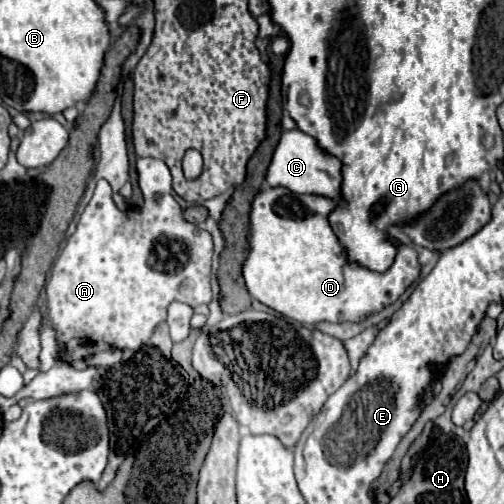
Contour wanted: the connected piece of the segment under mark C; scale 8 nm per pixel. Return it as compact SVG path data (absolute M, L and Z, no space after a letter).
M299 129L283 131L271 165L267 169L265 181L271 187L285 187L293 193L313 193L313 195L323 195L331 199L339 199L339 187L341 187L341 163L335 157L329 157L325 151L317 149L317 143L313 137Z

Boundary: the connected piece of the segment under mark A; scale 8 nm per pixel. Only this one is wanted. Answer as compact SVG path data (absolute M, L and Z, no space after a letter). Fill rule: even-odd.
M151 157L138 158L136 161L136 168L138 173L138 183L145 197L145 205L143 207L127 210L126 213L119 211L111 199L111 189L103 189L103 181L97 181L97 189L101 189L101 195L95 193L93 199L89 201L89 205L85 207L85 211L81 213L81 219L77 223L77 229L75 233L69 237L67 245L61 249L55 265L53 265L53 271L51 271L51 279L49 279L49 285L47 285L47 313L59 333L57 337L57 343L61 345L61 355L65 361L71 361L71 359L85 359L87 355L93 353L93 345L101 345L101 347L115 347L115 349L137 349L141 347L153 333L153 329L167 317L167 307L171 301L181 301L181 303L187 303L191 307L195 305L201 305L201 303L209 303L211 299L211 285L209 285L209 273L211 273L211 255L213 255L213 241L211 241L211 235L203 229L199 229L197 225L193 223L187 223L183 221L183 209L177 205L177 201L171 197L171 173L169 173L169 167L161 161L161 159L153 159ZM155 245L161 245L161 259L155 251ZM71 331L75 331L77 337L85 339L85 341L77 341L75 345L69 345L65 347L65 341L63 337L65 335L71 335Z

